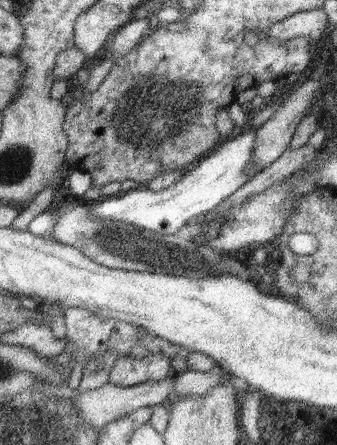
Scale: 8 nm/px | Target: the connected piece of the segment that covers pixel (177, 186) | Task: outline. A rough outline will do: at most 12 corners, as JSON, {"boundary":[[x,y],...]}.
{"boundary":[[256,128],[222,139],[159,191],[89,202],[96,220],[174,235],[253,175]]}

